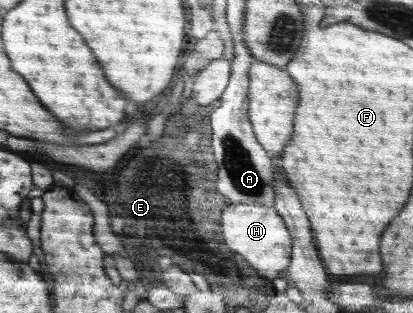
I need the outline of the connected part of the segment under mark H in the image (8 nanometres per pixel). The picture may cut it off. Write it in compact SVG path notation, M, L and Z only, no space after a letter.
M236 204L228 206L222 212L222 236L226 246L240 254L258 274L274 280L286 272L293 258L293 236L285 224L284 218L271 207L256 204Z

